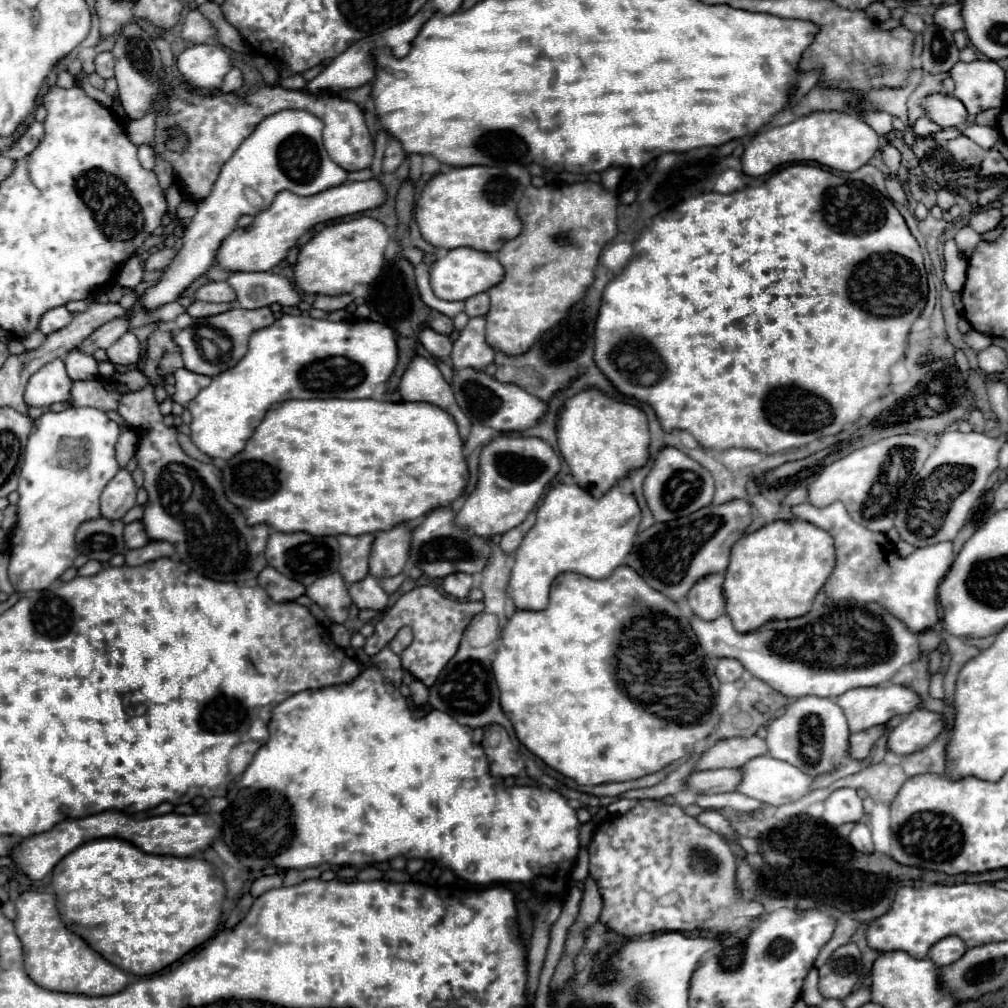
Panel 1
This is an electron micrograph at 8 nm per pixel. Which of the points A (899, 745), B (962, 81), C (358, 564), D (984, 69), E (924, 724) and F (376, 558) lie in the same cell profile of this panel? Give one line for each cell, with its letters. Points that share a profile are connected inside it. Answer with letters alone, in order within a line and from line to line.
A E
B D
C
F

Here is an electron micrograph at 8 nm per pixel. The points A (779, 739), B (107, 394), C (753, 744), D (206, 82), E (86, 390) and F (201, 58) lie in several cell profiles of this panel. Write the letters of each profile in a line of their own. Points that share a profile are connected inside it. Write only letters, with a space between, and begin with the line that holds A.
A
B E
C
D F

